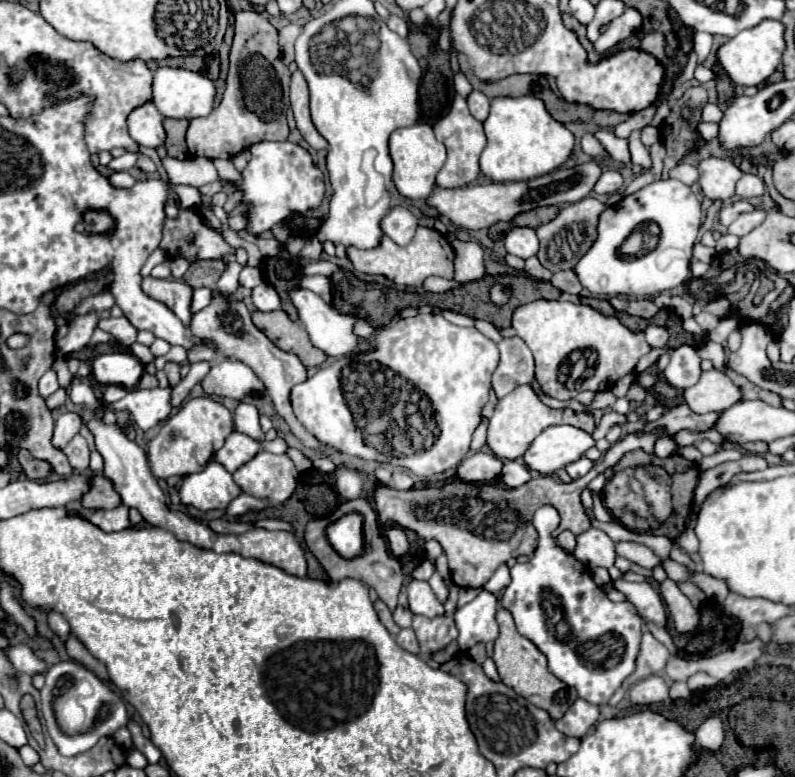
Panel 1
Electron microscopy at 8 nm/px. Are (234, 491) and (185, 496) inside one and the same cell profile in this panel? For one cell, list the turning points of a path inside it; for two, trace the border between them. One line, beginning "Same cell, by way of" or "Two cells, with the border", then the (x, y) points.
Same cell, by way of (224, 479), (204, 481)

